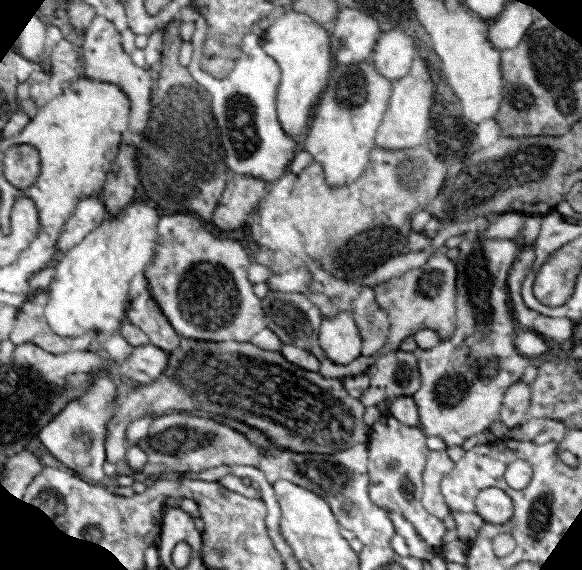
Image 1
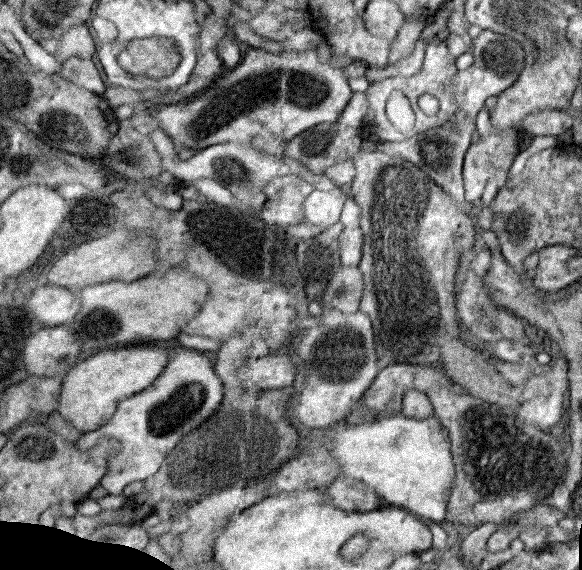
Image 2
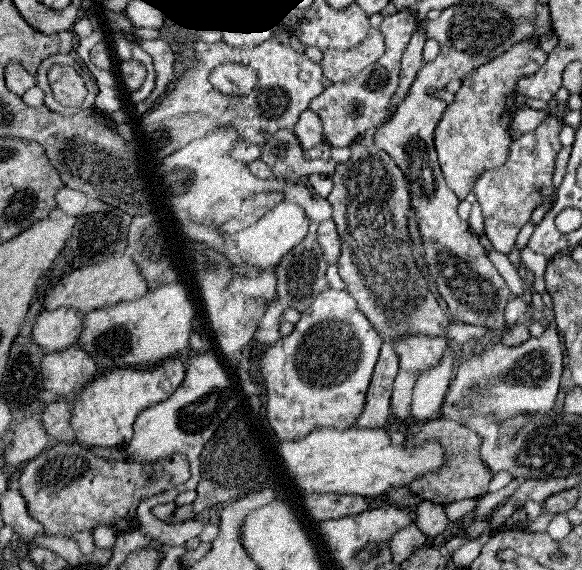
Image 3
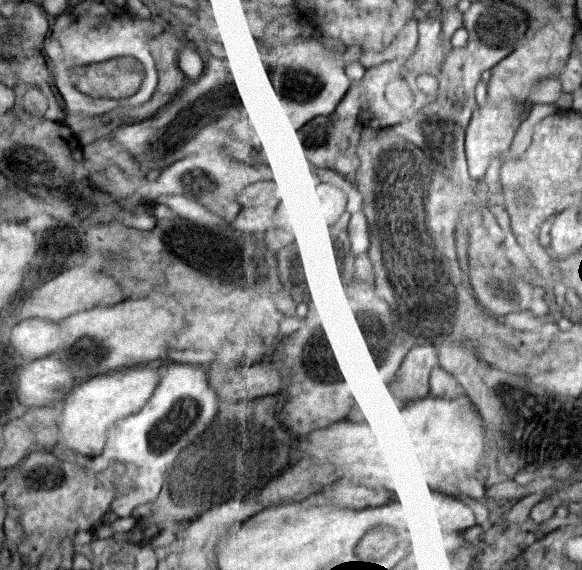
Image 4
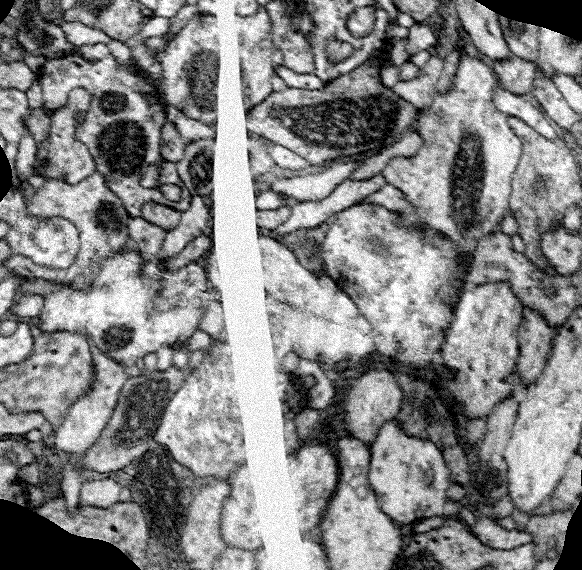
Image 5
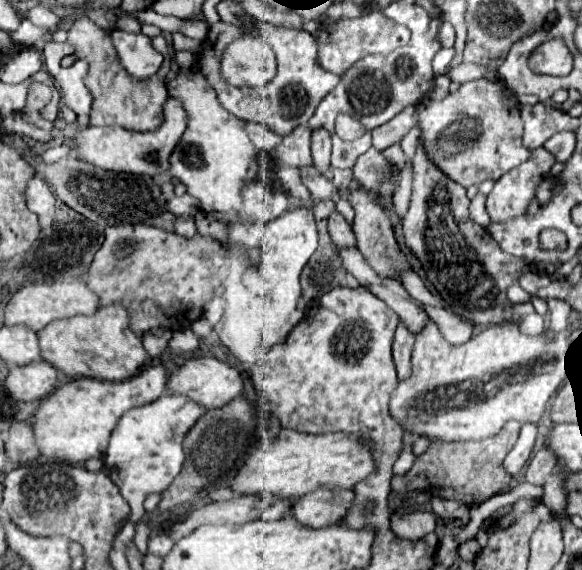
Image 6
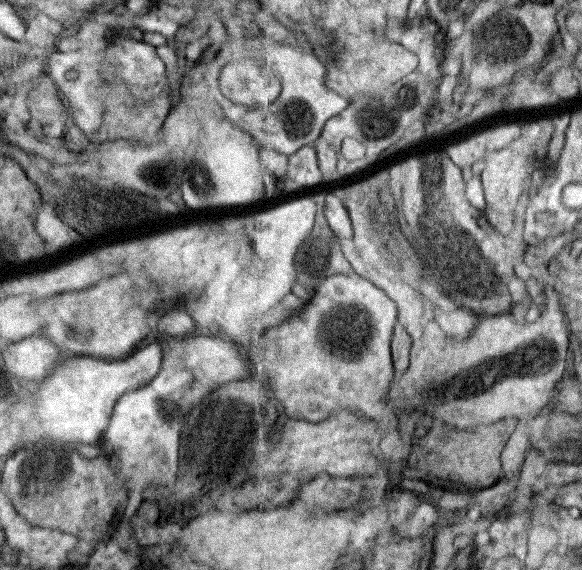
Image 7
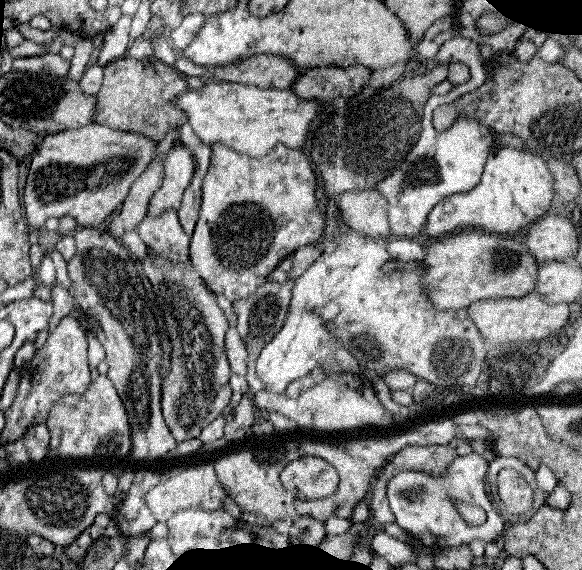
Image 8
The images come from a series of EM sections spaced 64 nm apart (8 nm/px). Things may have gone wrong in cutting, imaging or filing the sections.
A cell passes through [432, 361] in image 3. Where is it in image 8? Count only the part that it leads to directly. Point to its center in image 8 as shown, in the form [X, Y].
[164, 236]

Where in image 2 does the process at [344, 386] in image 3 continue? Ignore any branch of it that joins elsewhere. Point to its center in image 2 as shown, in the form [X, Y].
[341, 356]

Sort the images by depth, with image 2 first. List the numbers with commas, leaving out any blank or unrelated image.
2, 4, 1, 3, 8, 7, 6, 5

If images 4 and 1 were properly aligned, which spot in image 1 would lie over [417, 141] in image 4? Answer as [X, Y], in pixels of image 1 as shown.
[340, 455]

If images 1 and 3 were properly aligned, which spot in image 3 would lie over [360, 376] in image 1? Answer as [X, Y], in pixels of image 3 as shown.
[310, 182]

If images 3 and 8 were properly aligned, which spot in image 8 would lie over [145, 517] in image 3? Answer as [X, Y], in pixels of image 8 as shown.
[479, 71]

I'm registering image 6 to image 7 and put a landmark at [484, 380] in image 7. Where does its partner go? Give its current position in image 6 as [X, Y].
[487, 390]

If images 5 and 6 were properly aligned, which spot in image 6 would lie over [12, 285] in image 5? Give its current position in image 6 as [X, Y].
[196, 31]

